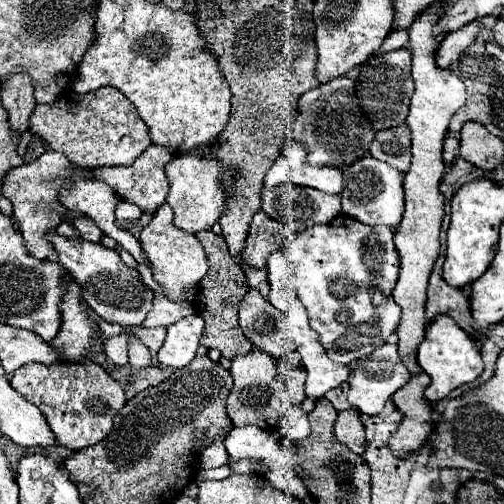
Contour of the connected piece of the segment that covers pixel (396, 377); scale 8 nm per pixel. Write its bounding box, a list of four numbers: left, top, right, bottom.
[348,344,410,414]

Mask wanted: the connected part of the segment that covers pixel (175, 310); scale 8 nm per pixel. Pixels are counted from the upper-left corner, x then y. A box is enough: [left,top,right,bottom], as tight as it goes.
[144,294,192,328]

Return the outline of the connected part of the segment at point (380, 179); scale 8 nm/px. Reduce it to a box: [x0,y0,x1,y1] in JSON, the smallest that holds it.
[340,154,404,228]

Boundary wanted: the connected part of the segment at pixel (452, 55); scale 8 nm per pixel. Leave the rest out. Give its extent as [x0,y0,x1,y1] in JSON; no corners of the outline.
[438,18,484,66]

